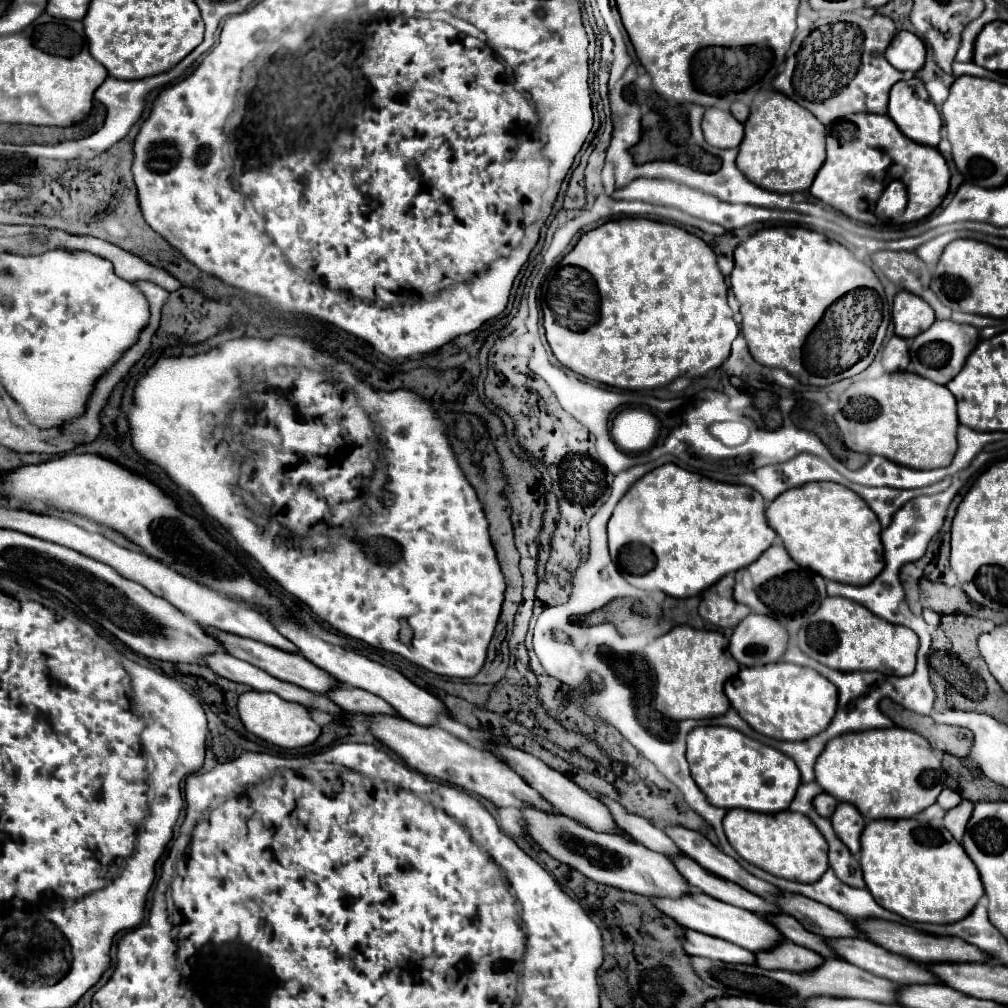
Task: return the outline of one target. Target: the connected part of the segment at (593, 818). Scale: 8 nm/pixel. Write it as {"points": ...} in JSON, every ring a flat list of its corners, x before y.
{"points":[[491,742,489,744,489,750,497,752,499,756,503,756,503,760,509,760,509,764,513,764,513,768,517,768,521,772,521,778,525,778,525,782,533,788,537,788,537,792,541,792,561,814,565,814,567,818,595,830,595,832,609,832,609,834,619,834,619,836,627,836,627,832,623,832,617,822,613,820,609,808,595,796,591,796,589,792,585,792,583,788,579,788,573,780,569,780,565,774,549,768,547,764,543,764,541,760,537,760,535,756,529,756,527,752,521,752,517,748,511,748,511,746,503,746,503,744,497,744,497,742]]}

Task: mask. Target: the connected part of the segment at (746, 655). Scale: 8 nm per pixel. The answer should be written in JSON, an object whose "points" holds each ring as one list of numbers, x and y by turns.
{"points":[[749,614,737,624,729,642,729,652,741,666,761,666,781,660,785,642,787,632,777,620]]}

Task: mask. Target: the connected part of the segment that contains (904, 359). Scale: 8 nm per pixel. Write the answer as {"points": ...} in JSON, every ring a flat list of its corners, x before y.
{"points":[[893,336,885,350,883,350,883,368,885,372,899,372,905,370,909,364,909,350,907,350,907,340]]}

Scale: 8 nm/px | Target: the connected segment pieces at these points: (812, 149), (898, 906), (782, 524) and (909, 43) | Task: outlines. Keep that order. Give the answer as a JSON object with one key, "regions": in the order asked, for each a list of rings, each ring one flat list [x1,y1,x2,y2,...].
{"regions":[[[759,90,751,102,751,116,745,122,745,138,739,146,737,168,745,174,749,182,759,188,771,192,803,192,811,188,817,170,823,166,826,159,826,127,805,108,789,100,785,94,775,90]],[[919,818,869,822,861,834,861,868,867,888,877,900,877,904,891,912,897,912,909,922,953,924,957,920,963,920,975,908,977,900,985,894,983,884,979,880,979,872,965,854,963,846,957,840,953,840,953,836,951,842,945,840,941,830,931,828]],[[809,482,779,494,767,506,767,522,801,568,809,568,827,580,863,586,885,566,877,516,861,496,841,484]],[[899,32,891,40,885,58,901,72,917,72,925,64,925,44,913,32]]]}

